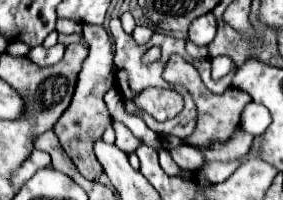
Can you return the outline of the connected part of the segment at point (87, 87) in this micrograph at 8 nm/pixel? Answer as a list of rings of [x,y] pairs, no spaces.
[[[87,24],[87,26],[83,26],[83,36],[89,44],[89,56],[83,62],[83,68],[79,72],[75,96],[73,96],[69,108],[57,120],[53,130],[59,136],[59,142],[61,142],[63,150],[67,152],[67,156],[77,166],[79,174],[85,176],[87,180],[95,180],[103,172],[103,168],[101,168],[99,160],[93,154],[93,144],[95,144],[95,140],[99,140],[103,136],[103,130],[107,128],[107,124],[111,120],[111,116],[107,112],[107,106],[103,102],[103,94],[109,88],[113,88],[113,84],[115,84],[115,64],[113,64],[111,40],[109,40],[109,34],[103,26]]]

